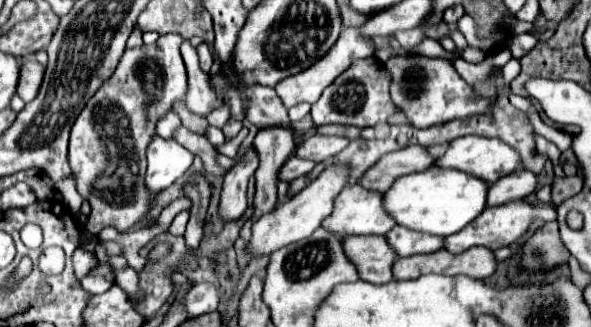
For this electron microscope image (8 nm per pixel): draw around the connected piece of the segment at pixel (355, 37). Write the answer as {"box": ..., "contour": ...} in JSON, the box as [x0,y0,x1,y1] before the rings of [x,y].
{"box":[274,28,374,108],"contour":[[[344,28],[338,42],[334,44],[334,48],[330,48],[330,52],[322,60],[318,60],[318,64],[310,66],[306,72],[300,72],[298,76],[288,76],[286,80],[282,80],[282,84],[276,84],[274,90],[278,92],[278,96],[282,98],[286,108],[290,108],[294,104],[300,104],[300,102],[314,104],[320,98],[320,94],[324,92],[324,88],[328,88],[356,60],[364,60],[364,58],[372,58],[372,56],[374,56],[374,48],[370,44],[370,38],[364,36],[360,32],[360,28]]]}

